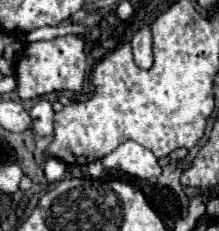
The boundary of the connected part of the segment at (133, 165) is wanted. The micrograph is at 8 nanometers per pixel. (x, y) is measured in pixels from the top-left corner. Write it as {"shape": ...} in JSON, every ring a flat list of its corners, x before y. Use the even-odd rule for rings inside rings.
{"shape":[[132,140,120,144,114,152,104,156,102,164,106,168,116,168,116,170,122,170,130,176,144,178,144,180,158,178,162,174,158,158,148,148,144,148]]}

